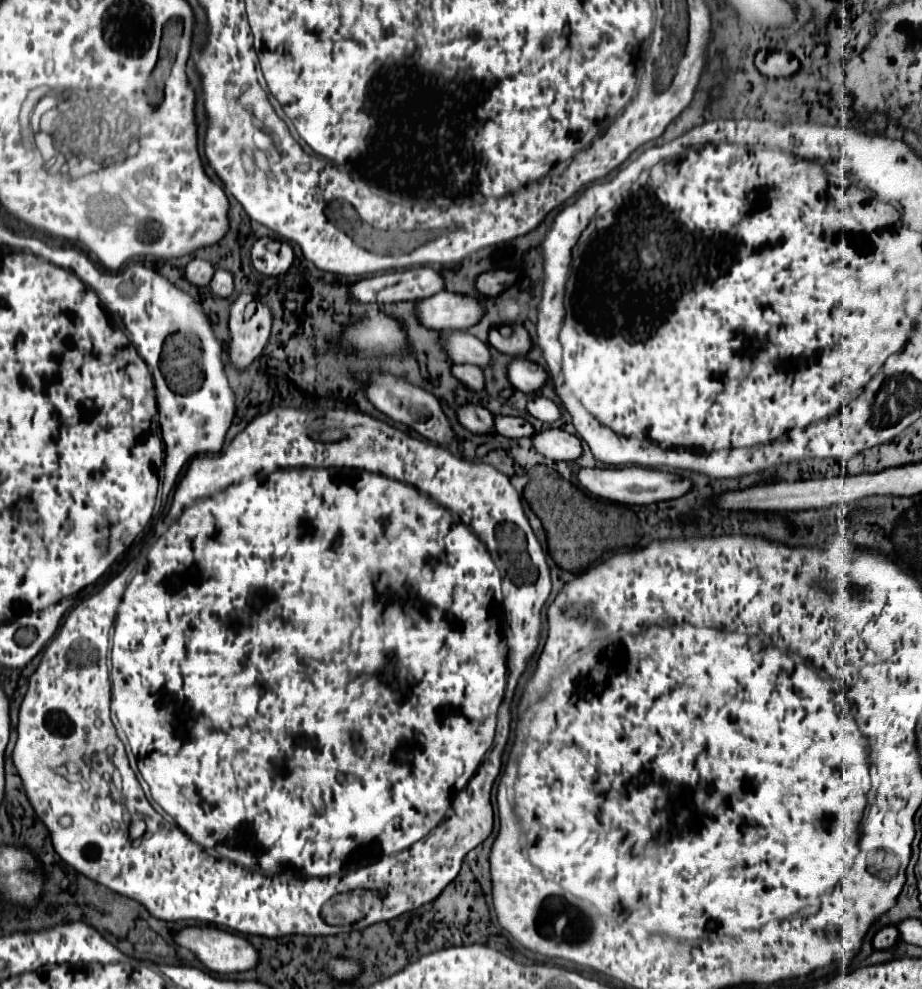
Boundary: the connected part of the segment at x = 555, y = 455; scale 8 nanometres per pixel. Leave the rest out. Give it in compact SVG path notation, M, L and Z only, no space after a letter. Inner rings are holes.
M547 429L543 433L537 433L531 437L535 449L545 455L547 459L553 461L565 461L565 463L573 463L581 457L583 447L581 447L581 439L577 435L565 433L561 429Z

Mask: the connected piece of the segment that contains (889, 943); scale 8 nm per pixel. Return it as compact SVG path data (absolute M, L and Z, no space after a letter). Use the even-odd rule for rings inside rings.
M889 925L889 927L883 927L883 929L875 935L873 947L875 947L875 949L889 949L889 947L893 947L893 945L897 943L897 939L899 939L897 927Z

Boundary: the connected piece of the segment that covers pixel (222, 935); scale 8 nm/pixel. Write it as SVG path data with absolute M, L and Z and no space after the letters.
M185 927L179 933L173 935L175 943L189 949L209 971L215 973L237 973L237 971L247 971L253 969L257 963L257 951L249 941L245 941L239 935L227 933L217 927Z

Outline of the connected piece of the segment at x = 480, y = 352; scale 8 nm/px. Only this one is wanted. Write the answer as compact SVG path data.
M449 331L445 339L445 349L453 363L469 363L481 369L489 367L491 363L489 345L469 335L467 331Z

